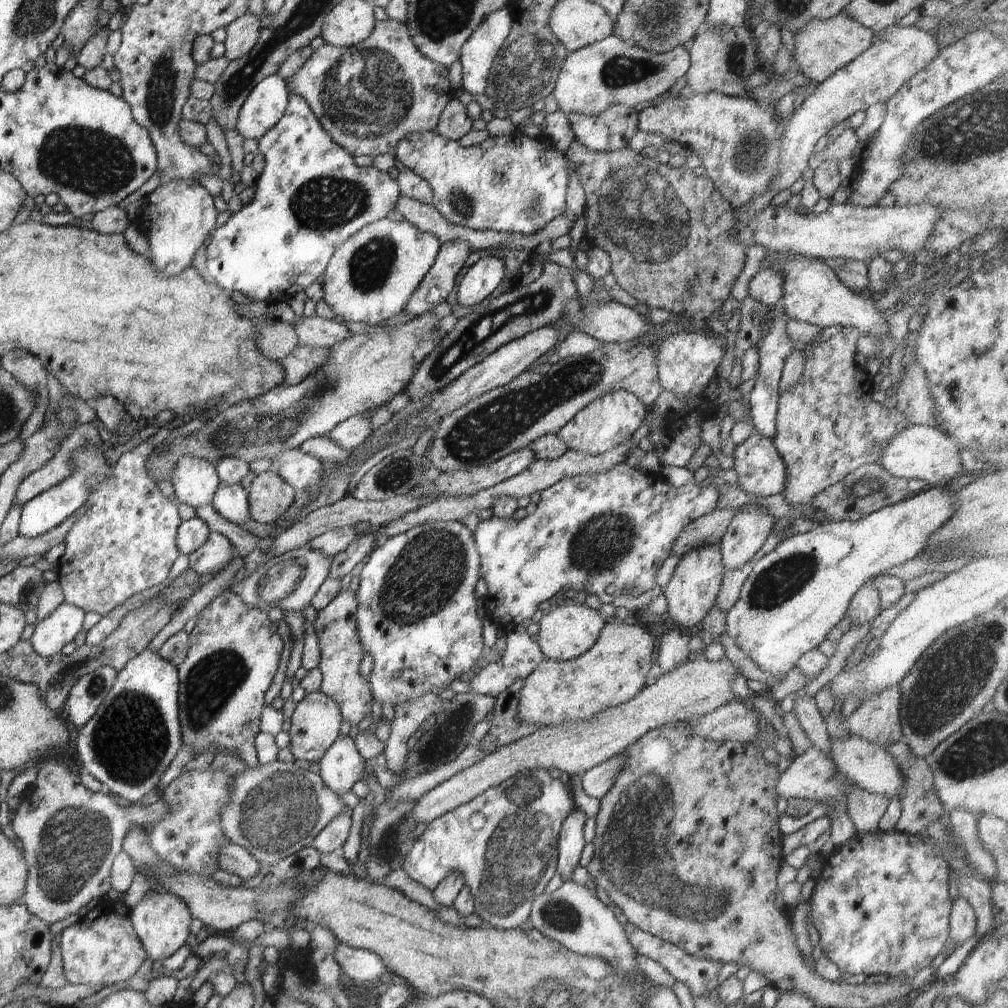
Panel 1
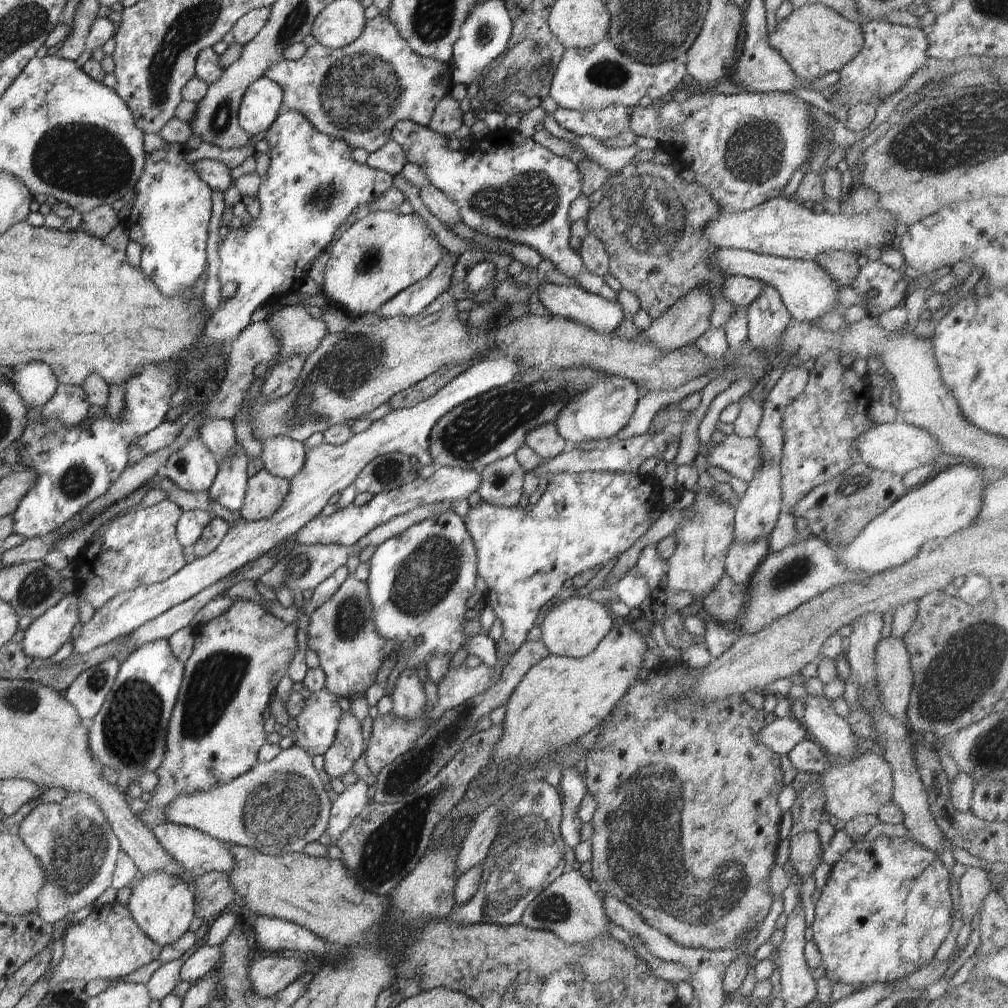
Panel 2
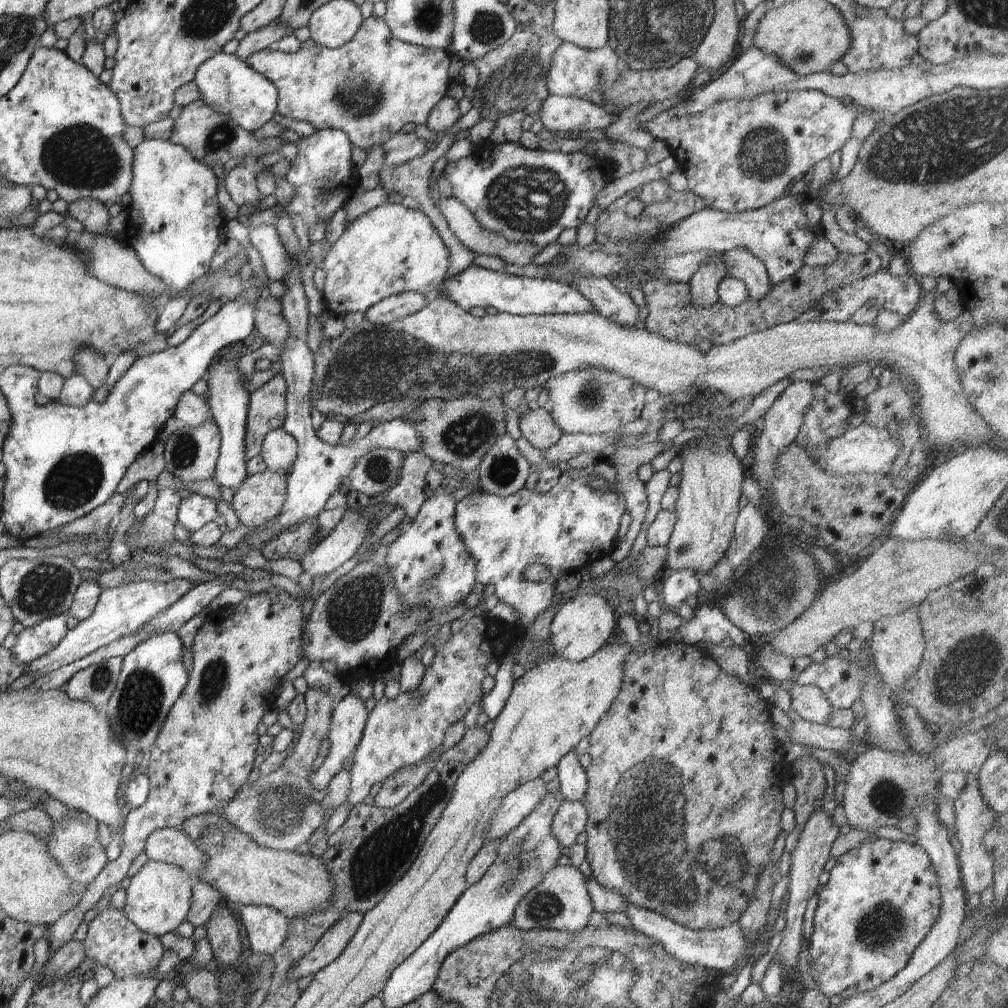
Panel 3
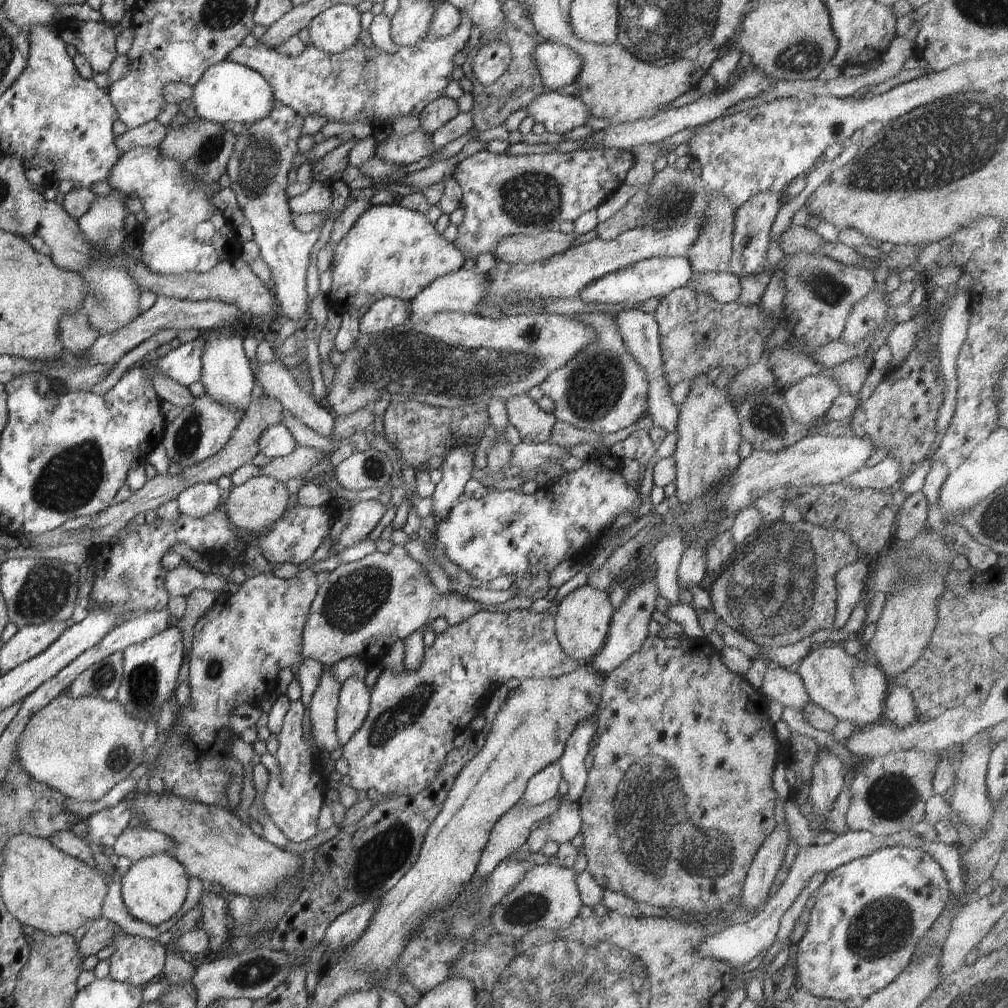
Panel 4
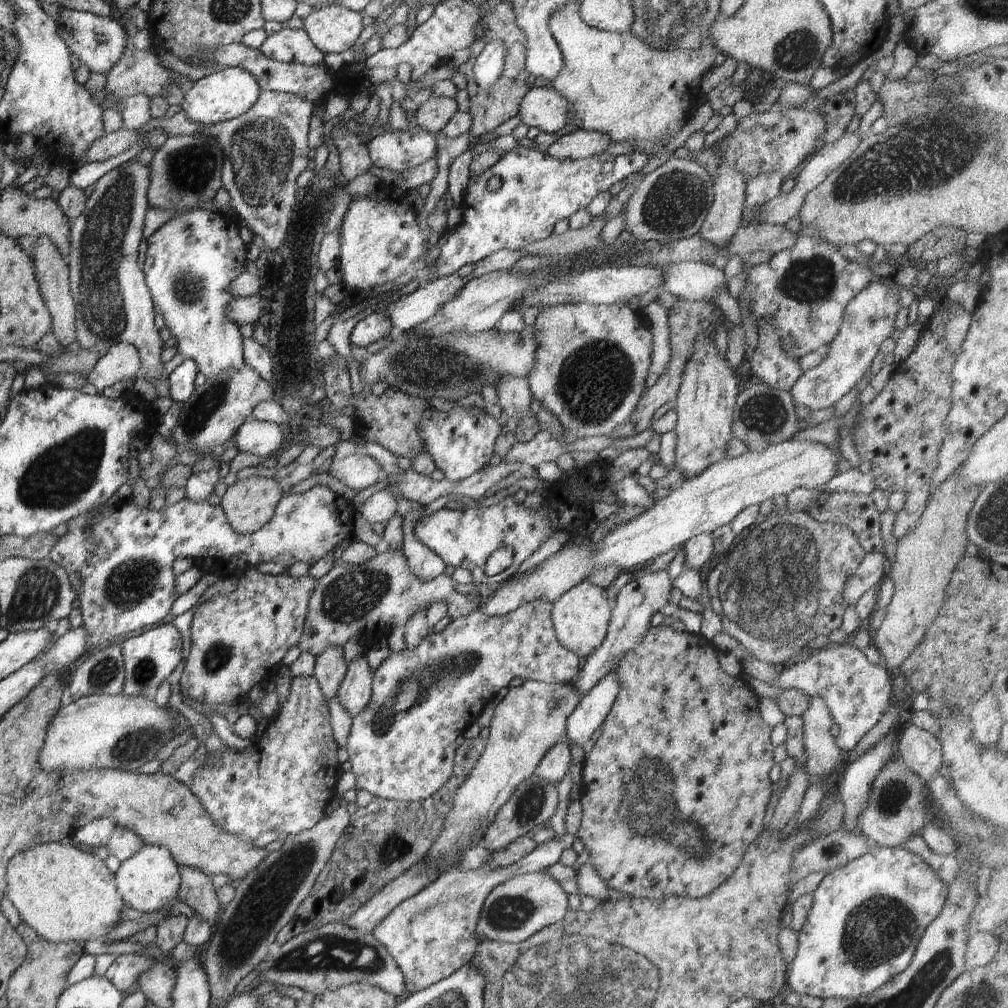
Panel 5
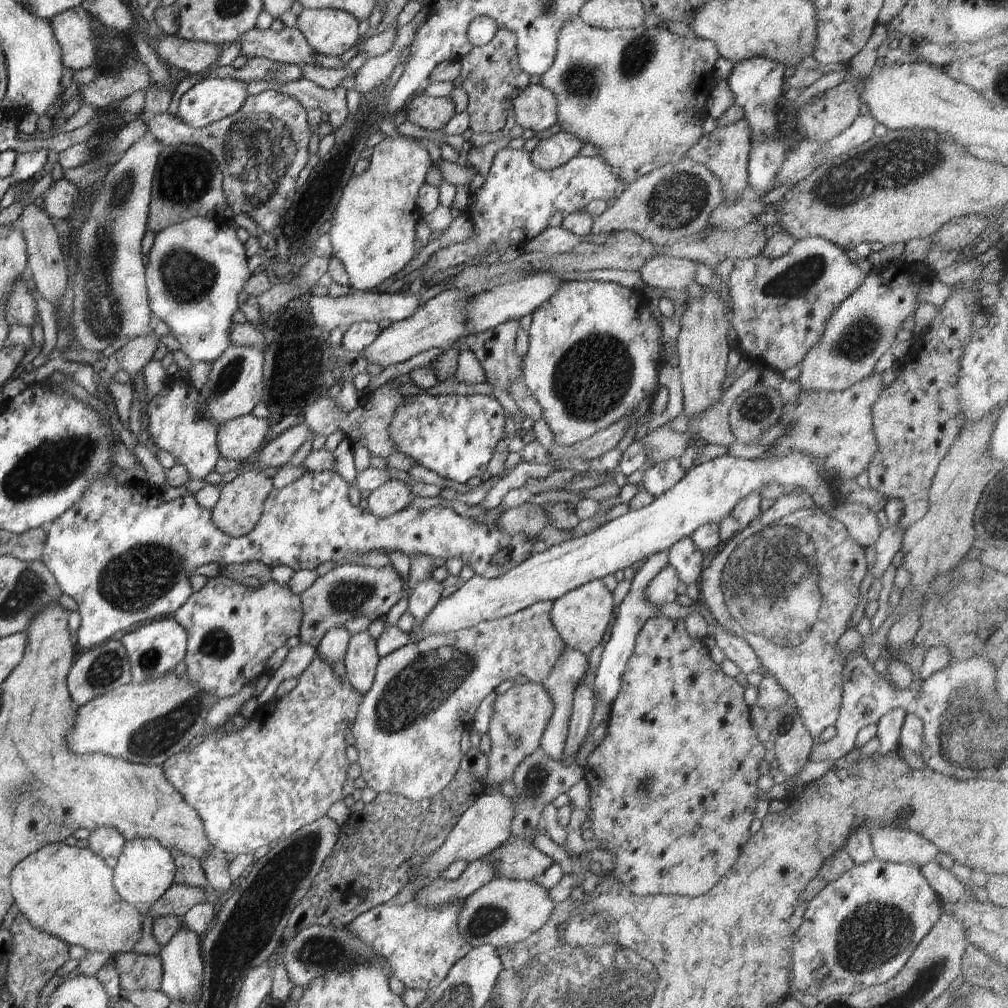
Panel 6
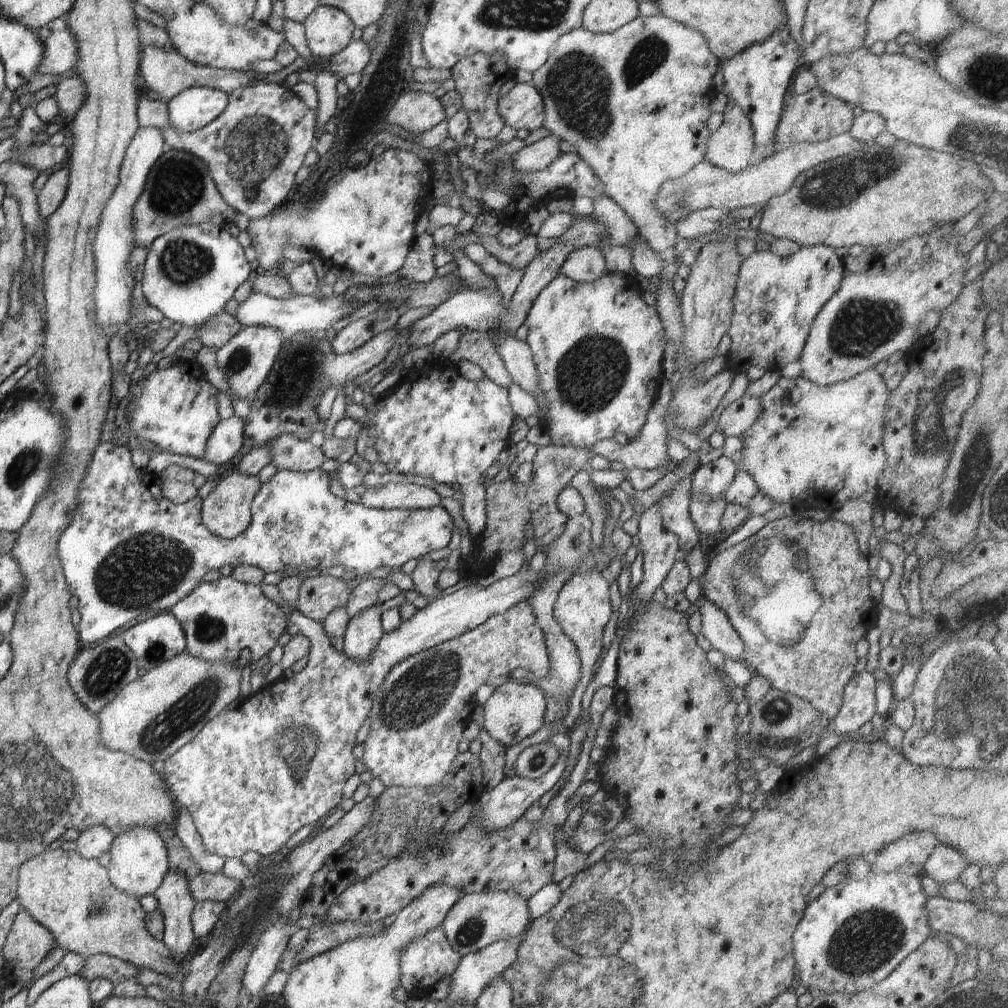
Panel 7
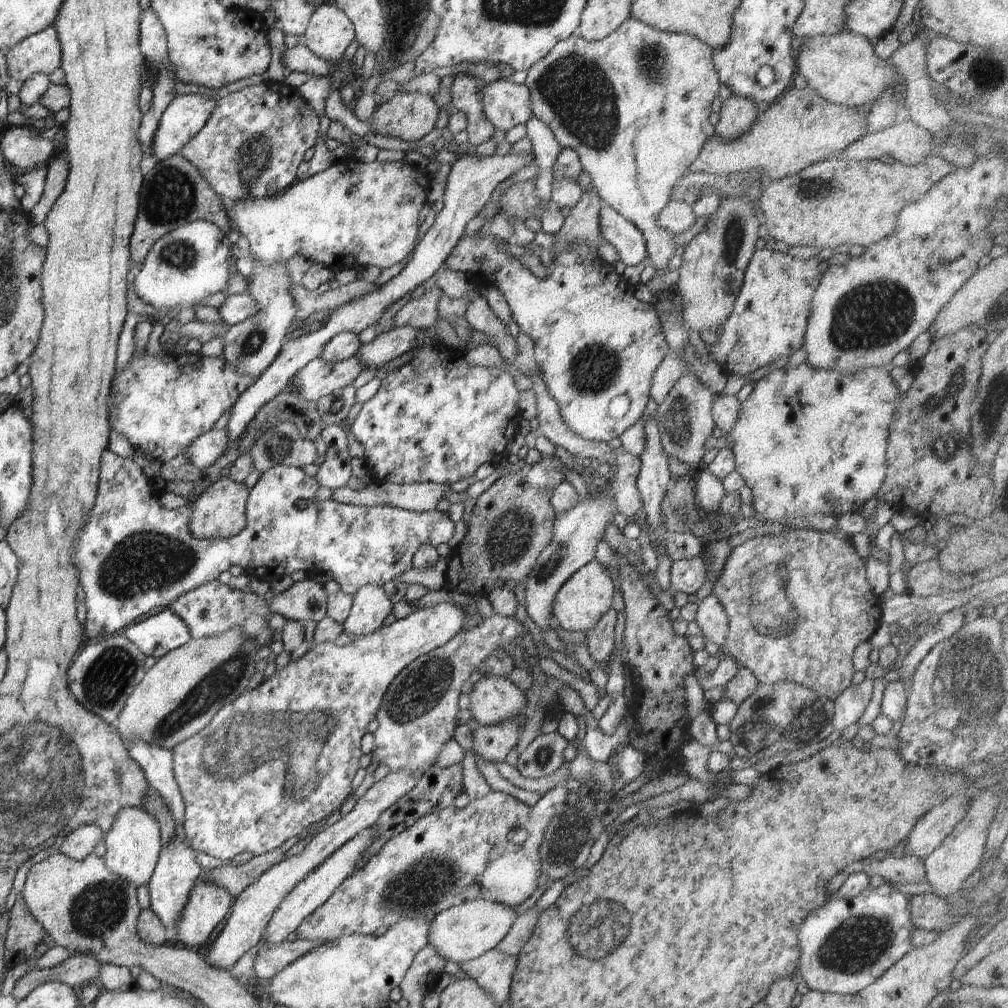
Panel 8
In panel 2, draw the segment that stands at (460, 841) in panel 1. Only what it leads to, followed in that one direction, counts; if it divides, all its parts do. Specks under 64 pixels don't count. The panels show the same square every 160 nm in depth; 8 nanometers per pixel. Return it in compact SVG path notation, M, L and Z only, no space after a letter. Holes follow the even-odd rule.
M546 780L524 781L521 796L503 811L503 820L497 830L496 838L490 846L487 857L483 860L483 884L478 892L463 905L455 904L446 920L457 925L473 925L478 923L492 923L506 926L521 922L526 907L544 890L554 882L563 870L566 869L564 854L568 848L564 846L560 834L562 822L562 799L558 787L553 787Z

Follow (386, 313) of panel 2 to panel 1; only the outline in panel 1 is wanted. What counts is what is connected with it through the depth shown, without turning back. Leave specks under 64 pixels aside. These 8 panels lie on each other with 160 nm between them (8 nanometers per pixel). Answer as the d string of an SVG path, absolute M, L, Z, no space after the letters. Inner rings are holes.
M464 241L441 244L434 264L406 301L402 313L420 316L446 301L456 288L456 278L470 252L472 250Z

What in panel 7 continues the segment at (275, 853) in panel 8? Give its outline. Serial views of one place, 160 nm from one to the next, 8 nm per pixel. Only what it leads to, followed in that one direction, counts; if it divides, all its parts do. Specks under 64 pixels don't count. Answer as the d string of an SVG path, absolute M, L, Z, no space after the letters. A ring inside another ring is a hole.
M200 872L197 876L189 880L188 892L193 900L198 902L222 902L230 900L241 888L241 882L234 878L229 878L223 872L210 874Z

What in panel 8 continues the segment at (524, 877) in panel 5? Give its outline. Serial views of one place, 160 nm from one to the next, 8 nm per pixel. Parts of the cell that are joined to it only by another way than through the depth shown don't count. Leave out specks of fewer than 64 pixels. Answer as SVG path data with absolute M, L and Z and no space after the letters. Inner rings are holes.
M468 900L463 904L448 908L440 912L431 922L428 930L428 943L442 954L445 960L462 963L476 959L496 949L496 946L510 932L517 914L511 907L504 906L490 900Z

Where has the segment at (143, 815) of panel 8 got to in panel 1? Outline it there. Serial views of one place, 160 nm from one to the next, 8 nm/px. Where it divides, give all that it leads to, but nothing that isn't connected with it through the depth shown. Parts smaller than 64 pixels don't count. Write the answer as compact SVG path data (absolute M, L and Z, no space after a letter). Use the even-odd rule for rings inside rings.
M159 887L148 891L131 909L131 923L134 925L134 930L146 949L147 956L154 962L163 962L164 959L172 957L176 950L188 943L192 920L192 913L185 900Z

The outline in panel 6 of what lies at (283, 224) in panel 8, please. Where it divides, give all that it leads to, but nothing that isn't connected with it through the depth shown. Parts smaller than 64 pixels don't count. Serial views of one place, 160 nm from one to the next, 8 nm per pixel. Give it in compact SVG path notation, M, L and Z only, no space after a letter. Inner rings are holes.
M386 137L373 146L369 167L348 179L327 226L332 256L344 264L352 289L368 291L382 284L415 256L416 224L422 217L416 198L434 162L422 144L406 137Z

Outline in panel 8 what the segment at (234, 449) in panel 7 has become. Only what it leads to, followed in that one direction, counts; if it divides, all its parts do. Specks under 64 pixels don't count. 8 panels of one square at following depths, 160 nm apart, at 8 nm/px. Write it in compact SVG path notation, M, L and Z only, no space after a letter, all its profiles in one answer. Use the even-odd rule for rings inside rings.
M214 428L200 438L196 438L188 450L183 454L194 466L202 470L214 465L214 462L226 452L228 448L228 432L226 428L218 430Z

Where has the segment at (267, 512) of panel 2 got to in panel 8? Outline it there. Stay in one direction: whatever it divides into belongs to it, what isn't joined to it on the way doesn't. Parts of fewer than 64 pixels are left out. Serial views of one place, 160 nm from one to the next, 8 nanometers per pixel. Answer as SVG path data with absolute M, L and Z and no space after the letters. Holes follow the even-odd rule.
M228 476L216 480L199 498L192 503L190 532L200 539L228 539L246 528L246 508L249 489Z

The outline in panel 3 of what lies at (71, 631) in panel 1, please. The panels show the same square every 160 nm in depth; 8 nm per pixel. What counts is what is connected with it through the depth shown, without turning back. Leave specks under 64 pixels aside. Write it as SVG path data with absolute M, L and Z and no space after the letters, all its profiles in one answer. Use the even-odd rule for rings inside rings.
M69 614L56 615L33 627L25 627L17 634L16 643L10 649L14 658L20 664L27 665L50 652L69 631L66 625L68 617Z

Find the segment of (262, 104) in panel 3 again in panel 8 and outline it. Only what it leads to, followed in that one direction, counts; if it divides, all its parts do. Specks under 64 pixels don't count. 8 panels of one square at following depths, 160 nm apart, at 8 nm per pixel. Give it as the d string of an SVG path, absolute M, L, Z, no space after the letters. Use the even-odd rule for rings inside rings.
M186 94L183 96L176 95L174 100L168 104L168 108L164 110L160 123L158 124L158 130L154 134L153 154L143 158L140 163L140 170L142 176L146 176L158 162L164 162L179 153L180 148L190 140L194 138L200 130L204 129L206 122L212 116L216 108L216 99L209 97L208 95L201 94Z

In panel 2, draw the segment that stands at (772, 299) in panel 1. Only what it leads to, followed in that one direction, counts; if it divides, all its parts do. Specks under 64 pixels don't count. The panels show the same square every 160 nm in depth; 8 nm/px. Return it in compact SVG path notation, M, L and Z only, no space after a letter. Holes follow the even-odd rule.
M727 277L721 286L721 297L735 308L747 308L766 285L748 277Z

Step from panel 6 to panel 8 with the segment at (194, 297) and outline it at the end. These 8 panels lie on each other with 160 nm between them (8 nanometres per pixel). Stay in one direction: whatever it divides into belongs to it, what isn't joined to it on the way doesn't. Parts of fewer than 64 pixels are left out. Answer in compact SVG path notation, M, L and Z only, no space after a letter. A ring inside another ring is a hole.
M194 221L162 236L154 246L134 280L136 296L146 302L148 310L192 308L202 306L204 300L228 288L232 274L238 274L236 260L239 252L220 228L207 221Z

